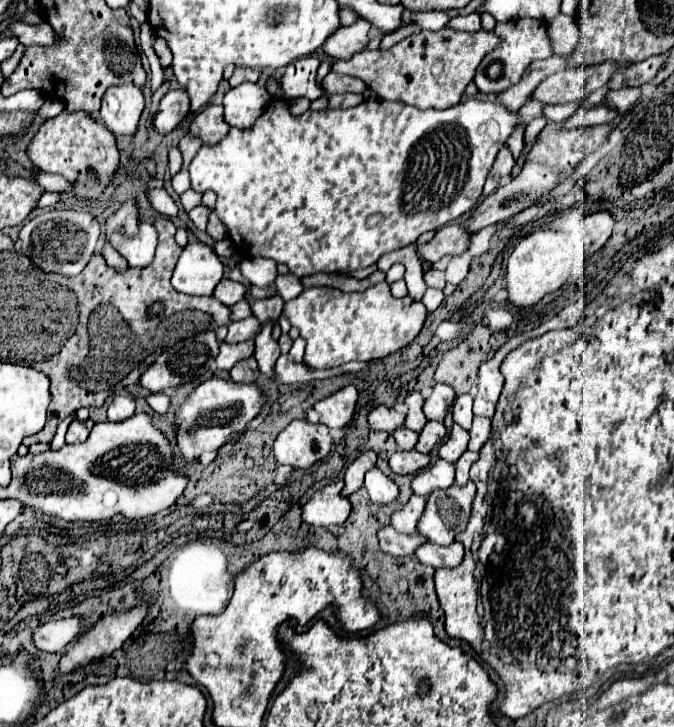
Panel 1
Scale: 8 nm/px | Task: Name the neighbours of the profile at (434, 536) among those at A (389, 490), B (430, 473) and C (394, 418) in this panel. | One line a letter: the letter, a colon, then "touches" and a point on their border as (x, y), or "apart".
A: apart
B: touches (440, 488)
C: apart

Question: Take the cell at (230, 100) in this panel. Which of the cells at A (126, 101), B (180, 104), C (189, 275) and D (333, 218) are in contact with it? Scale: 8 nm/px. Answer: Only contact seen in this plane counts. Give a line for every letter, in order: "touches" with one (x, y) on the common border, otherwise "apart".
A: apart
B: apart
C: apart
D: touches (256, 119)

